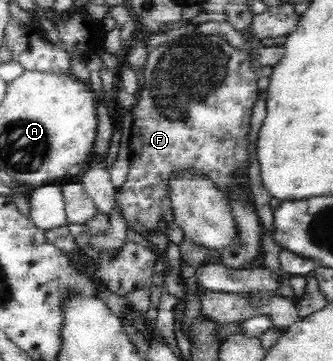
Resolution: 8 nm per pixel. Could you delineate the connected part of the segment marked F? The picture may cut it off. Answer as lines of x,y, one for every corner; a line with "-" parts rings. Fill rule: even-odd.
199,31
164,40
159,46
153,47
148,53
148,60
143,72
141,87
137,94
138,98
129,116
135,120
130,143
129,173
127,174
127,181
125,181
118,191
118,194
116,194
116,205
123,210
128,225
133,225
134,229
140,232
140,234
141,231
147,230
159,233
156,232
158,231
158,223
173,222
171,219
171,210
169,210
169,202
167,202
167,177
169,177
171,169
177,169
177,167
200,169
211,181
214,181
219,186
219,189
222,189
224,192
227,191
227,185
229,185
229,181
231,181
231,173
235,171
235,163
242,163
242,165
247,164
247,135
249,132
251,109
258,99
257,80
259,78
259,75
251,70
249,58
245,56
243,50
238,50
235,46
231,46
227,40
220,36
207,36
207,34
201,34

